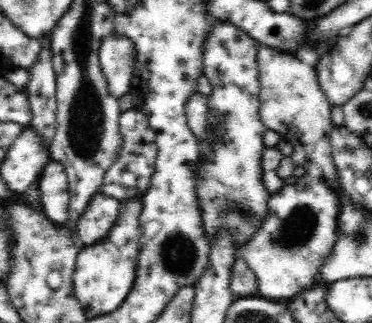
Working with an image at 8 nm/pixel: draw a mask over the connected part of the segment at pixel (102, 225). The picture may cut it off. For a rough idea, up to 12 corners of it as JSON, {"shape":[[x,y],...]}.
{"shape":[[98,190],[79,215],[77,240],[105,239],[119,218],[118,199]]}

